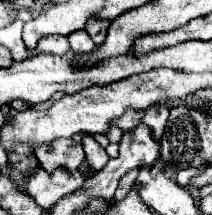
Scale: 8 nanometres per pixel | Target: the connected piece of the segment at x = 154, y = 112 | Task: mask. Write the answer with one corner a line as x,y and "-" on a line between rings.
153,105
153,107
149,107
149,109
145,111
145,119
143,119
143,123
151,129
153,139
157,139
157,141
161,139
163,131
165,131
167,117
169,117
169,111
165,111
165,107
157,107
157,105

